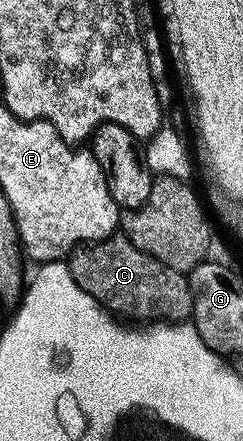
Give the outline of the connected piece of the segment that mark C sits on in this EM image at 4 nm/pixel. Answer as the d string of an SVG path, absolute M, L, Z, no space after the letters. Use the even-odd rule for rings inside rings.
M125 235L108 237L105 241L76 249L69 258L69 268L75 282L112 314L124 318L140 317L143 323L187 323L192 320L195 296L190 280L141 251Z

